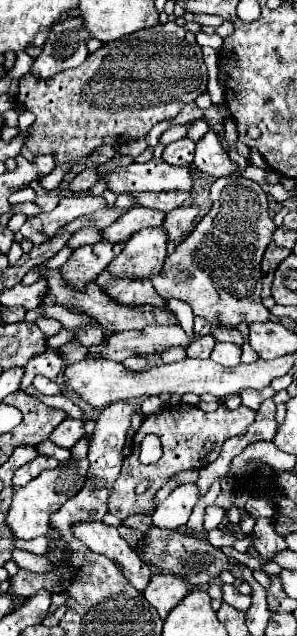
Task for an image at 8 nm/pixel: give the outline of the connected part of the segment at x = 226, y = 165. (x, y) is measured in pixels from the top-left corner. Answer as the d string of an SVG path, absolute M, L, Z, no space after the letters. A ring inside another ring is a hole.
M208 130L196 142L194 164L204 174L210 174L210 176L216 176L216 178L230 176L236 170L236 164L228 158L228 154L224 152L222 144L218 142L218 138L216 138L216 134L212 130Z

